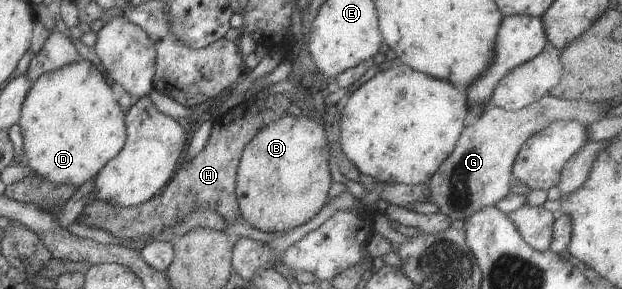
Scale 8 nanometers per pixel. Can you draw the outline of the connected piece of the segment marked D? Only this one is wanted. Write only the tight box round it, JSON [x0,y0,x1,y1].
[17,59,125,186]

